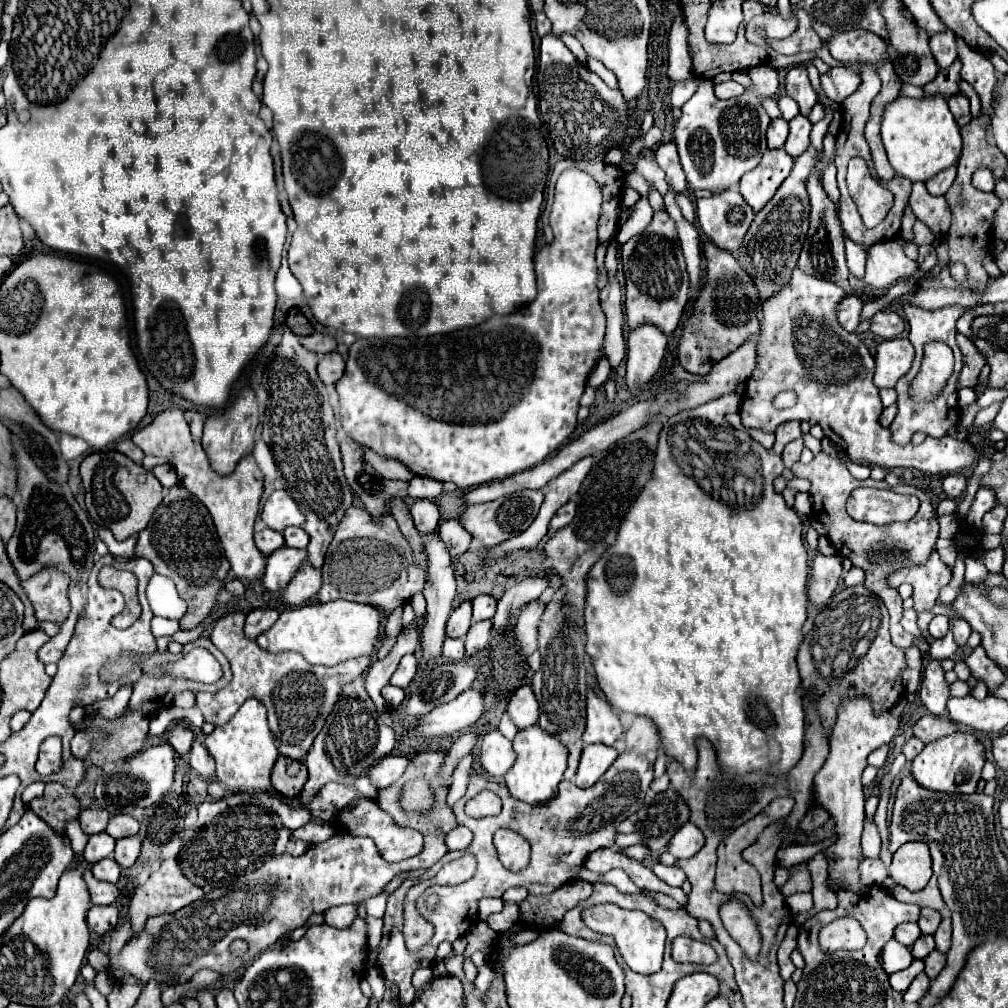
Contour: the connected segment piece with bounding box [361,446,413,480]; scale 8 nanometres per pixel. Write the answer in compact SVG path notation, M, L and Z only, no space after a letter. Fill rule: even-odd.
M361 446L361 448L363 448L363 460L367 464L371 464L383 478L393 478L393 480L411 480L413 478L413 474L407 468L403 468L401 462L383 458L383 456L371 452L371 448L367 448L367 446Z

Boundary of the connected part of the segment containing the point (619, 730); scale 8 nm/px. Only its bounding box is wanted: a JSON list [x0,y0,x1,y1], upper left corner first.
[583,686,623,746]

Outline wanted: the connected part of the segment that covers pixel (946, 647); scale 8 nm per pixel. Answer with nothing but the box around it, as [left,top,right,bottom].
[929,632,957,660]

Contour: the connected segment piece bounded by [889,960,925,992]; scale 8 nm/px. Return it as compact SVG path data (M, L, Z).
M913 960L909 968L899 970L899 972L893 972L893 974L889 976L893 990L905 992L905 990L909 988L909 984L913 982L913 978L915 978L919 972L923 972L923 968L925 968L925 966L923 966L923 960Z

